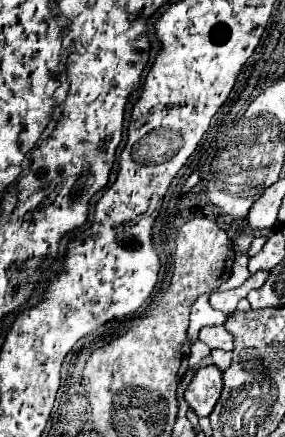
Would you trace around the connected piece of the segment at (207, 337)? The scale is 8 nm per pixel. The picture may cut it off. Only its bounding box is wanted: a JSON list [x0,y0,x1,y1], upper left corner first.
[200,326,234,350]

